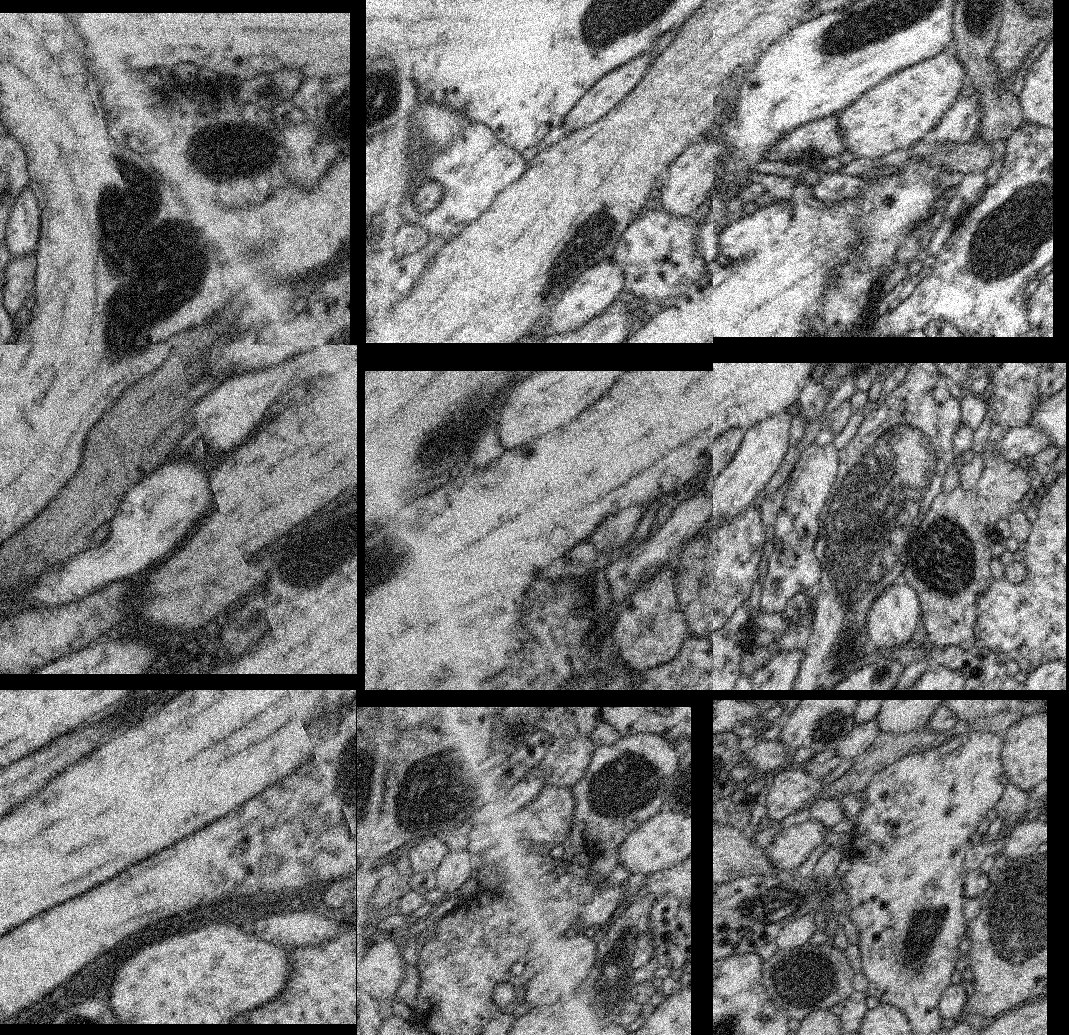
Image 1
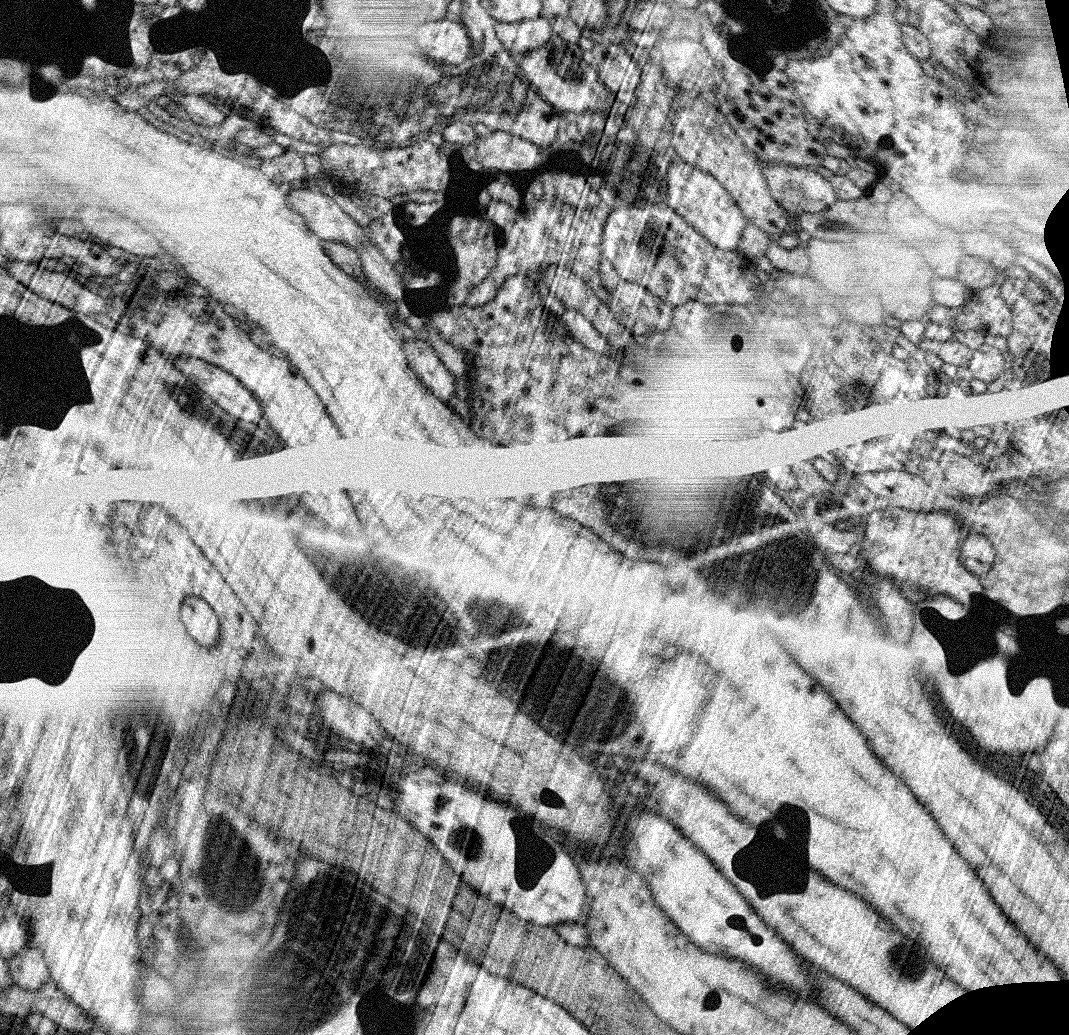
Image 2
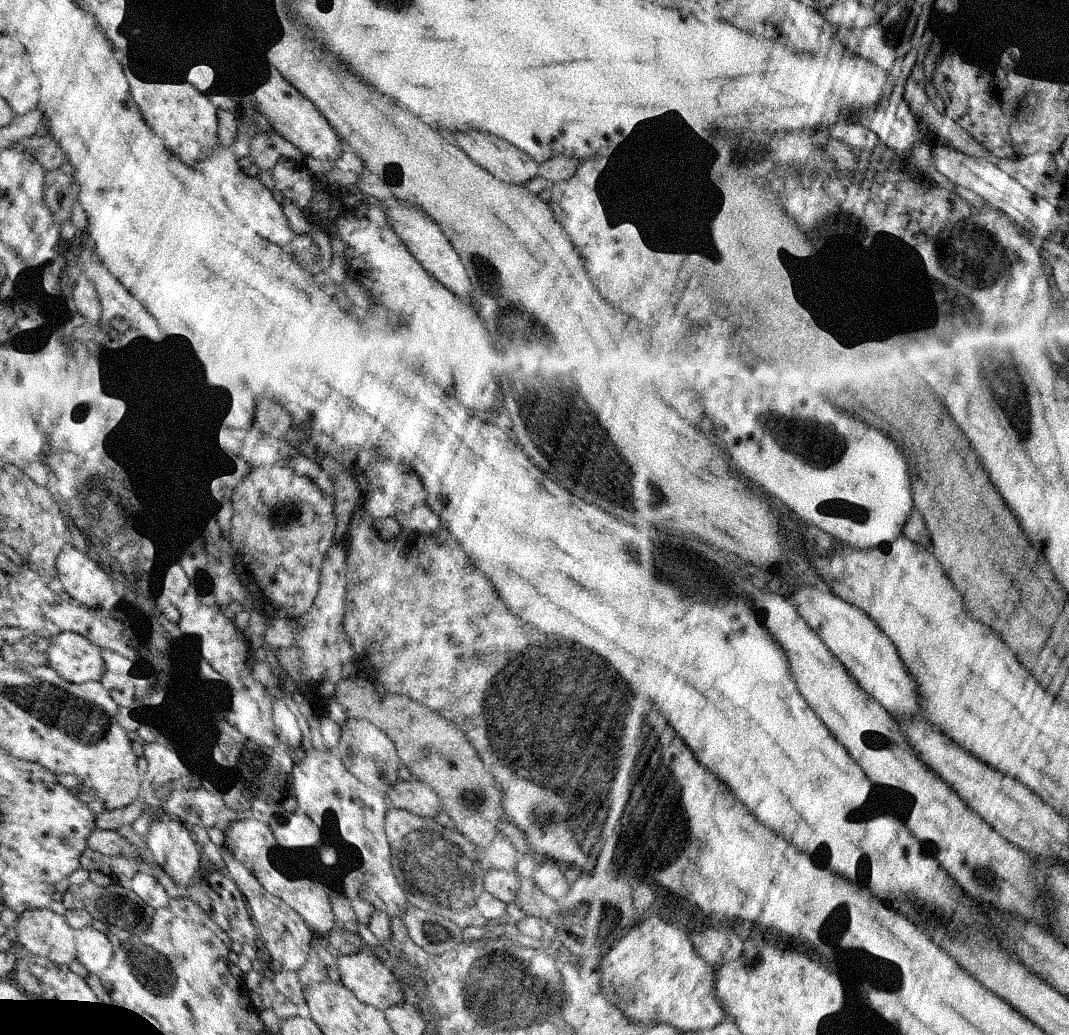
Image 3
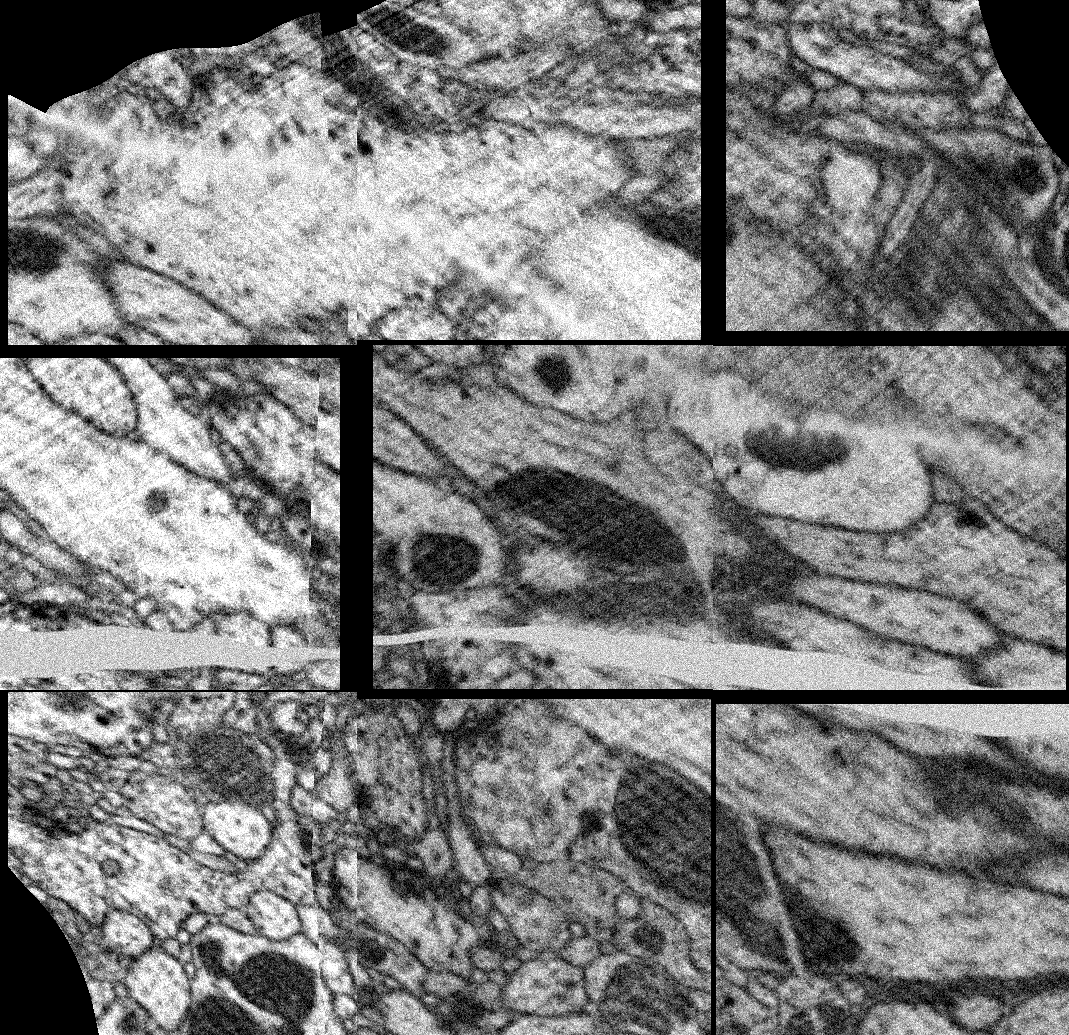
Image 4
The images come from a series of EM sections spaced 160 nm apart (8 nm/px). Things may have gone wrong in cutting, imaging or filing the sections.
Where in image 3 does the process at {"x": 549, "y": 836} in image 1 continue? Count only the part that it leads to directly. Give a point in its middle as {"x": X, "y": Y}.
{"x": 434, "y": 869}

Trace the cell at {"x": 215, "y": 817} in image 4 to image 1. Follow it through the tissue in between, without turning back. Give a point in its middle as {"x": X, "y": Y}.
{"x": 899, "y": 612}

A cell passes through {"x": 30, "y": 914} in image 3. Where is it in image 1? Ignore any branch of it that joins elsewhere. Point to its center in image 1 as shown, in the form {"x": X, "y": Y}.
{"x": 884, "y": 1029}

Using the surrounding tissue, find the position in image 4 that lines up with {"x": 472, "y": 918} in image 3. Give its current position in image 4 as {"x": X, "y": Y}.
{"x": 690, "y": 1032}

